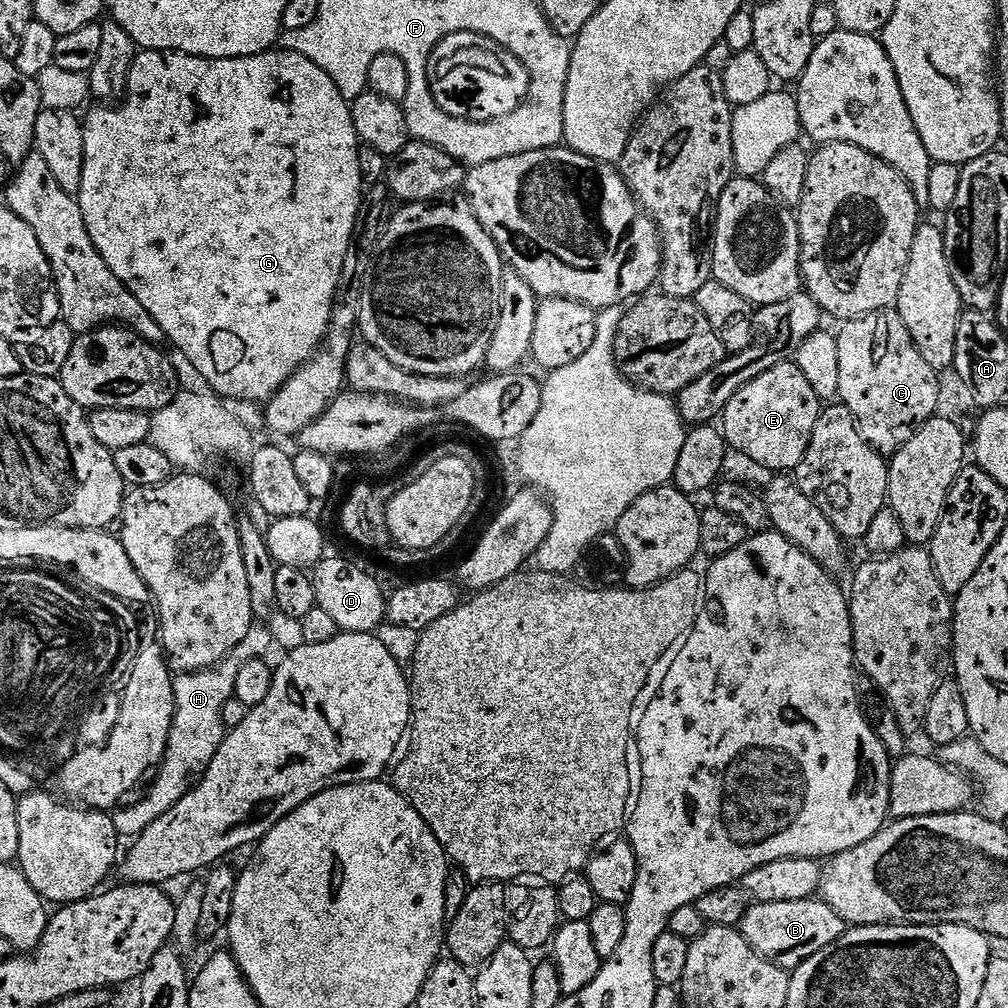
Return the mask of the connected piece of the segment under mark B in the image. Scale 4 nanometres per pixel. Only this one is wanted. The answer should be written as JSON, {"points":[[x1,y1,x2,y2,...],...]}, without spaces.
{"points":[[820,899,753,903,740,919,738,930,759,956,773,960,782,969,795,970,803,960,830,946,846,931,845,917,841,913,839,916,826,901]]}

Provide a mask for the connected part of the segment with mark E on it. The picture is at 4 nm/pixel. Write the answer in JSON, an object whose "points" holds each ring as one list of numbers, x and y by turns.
{"points":[[777,362,730,398,722,413,724,443,731,451,733,448,746,459,769,468,769,473,788,474,802,462,821,411,822,401,814,394,810,382,802,378,796,363]]}

